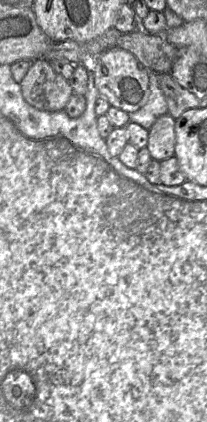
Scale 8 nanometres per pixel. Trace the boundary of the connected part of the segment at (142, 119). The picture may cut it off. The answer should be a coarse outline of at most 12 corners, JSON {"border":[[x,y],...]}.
{"border":[[149,72],[149,97],[130,122],[149,130],[168,113],[158,74]]}

